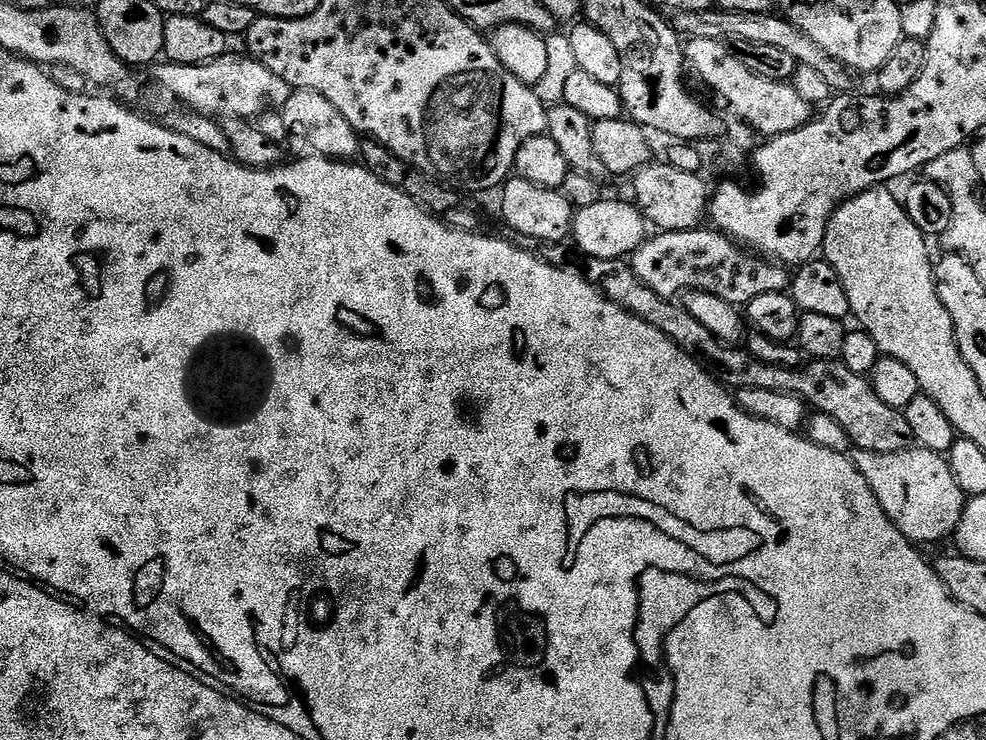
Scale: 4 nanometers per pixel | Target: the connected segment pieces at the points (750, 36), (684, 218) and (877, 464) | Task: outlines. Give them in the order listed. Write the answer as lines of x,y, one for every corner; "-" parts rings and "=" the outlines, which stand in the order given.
713,6
710,10
698,14
679,13
675,17
674,27
681,37
693,40
710,38
711,40
733,42
736,39
742,39
746,43
772,46
790,54
791,58
796,60
797,65
814,70
819,76
826,78
826,82
832,87
833,93
844,94
851,89
848,87
851,86
854,76
849,69
834,58
830,58
825,52
820,51
818,45
810,38
806,38
806,34
802,34
802,30
795,28
790,21
785,20
779,14
773,14
771,11
762,14
742,14
741,12
722,12
719,8
=
649,162
631,177
633,196
631,199
644,215
645,221
651,227
653,224
653,229
661,232
681,232
698,228
705,219
710,199
709,191
704,190
700,178
697,173
678,170
667,162
661,164
=
919,446
894,454
878,454
858,448
851,453
850,459
862,478
866,478
870,490
874,490
874,498
878,498
890,522
894,522
894,526
898,526
913,544
925,546
947,536
949,539
955,533
966,497
958,482
954,482
954,474
941,453

